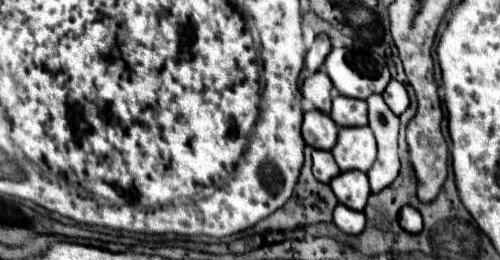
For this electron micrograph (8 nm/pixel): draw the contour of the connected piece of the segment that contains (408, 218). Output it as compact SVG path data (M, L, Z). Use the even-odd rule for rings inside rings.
M404 206L400 210L400 226L410 234L418 234L422 232L422 216L412 206Z

